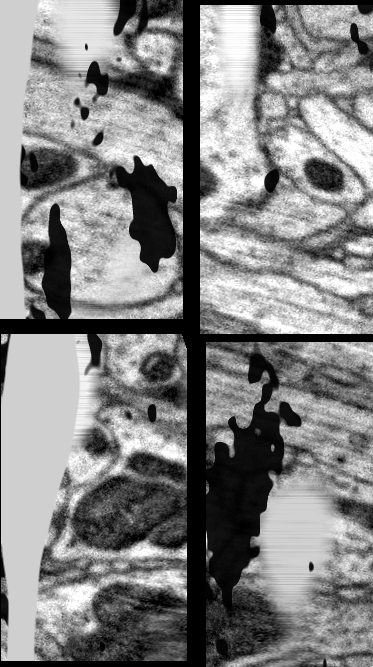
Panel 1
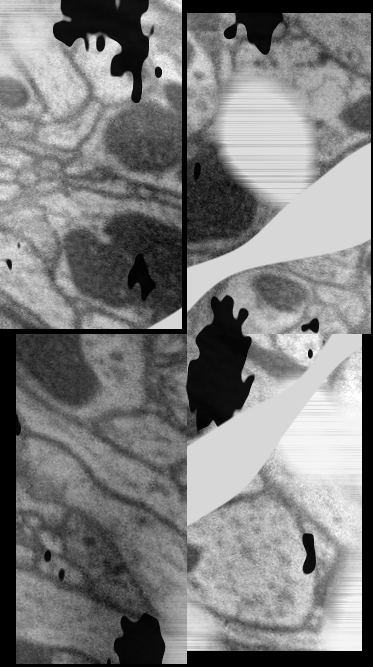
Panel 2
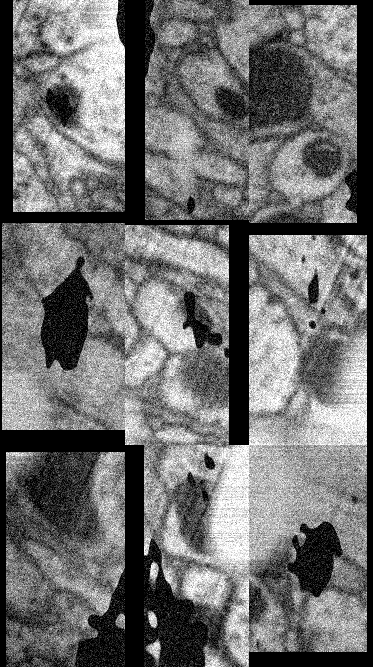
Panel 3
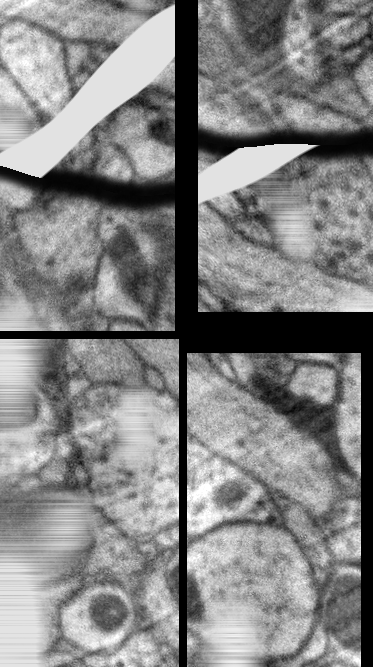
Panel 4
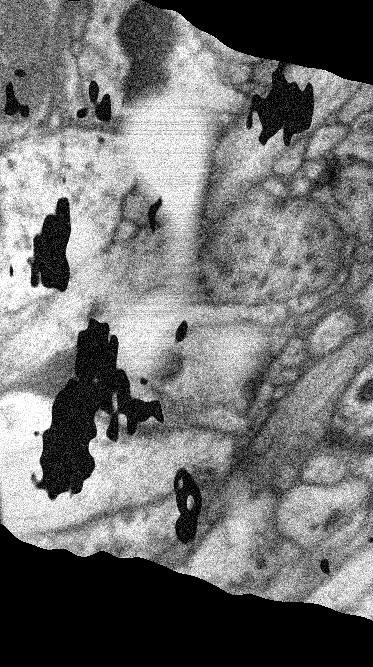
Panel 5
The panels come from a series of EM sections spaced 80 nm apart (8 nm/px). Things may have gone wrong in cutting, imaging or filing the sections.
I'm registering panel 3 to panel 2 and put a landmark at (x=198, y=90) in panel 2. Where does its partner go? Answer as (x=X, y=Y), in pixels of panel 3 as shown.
(x=270, y=636)

